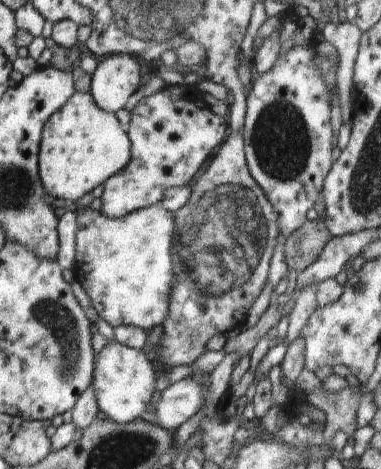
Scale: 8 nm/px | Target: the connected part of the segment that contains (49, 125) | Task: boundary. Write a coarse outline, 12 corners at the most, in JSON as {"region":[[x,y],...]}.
{"region":[[74,91],[45,122],[39,175],[76,202],[121,171],[131,142]]}

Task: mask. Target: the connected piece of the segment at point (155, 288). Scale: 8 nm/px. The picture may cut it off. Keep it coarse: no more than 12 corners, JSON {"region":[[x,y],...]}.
{"region":[[173,212],[77,213],[74,279],[112,327],[162,324]]}

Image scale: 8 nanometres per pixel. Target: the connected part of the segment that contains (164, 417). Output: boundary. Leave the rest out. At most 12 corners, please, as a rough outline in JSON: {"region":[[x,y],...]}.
{"region":[[191,376],[169,384],[150,408],[156,426],[176,430],[204,404]]}

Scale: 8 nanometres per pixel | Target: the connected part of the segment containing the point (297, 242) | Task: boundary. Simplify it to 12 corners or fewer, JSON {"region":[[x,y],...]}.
{"region":[[322,219],[286,238],[289,270],[310,266],[331,238]]}

